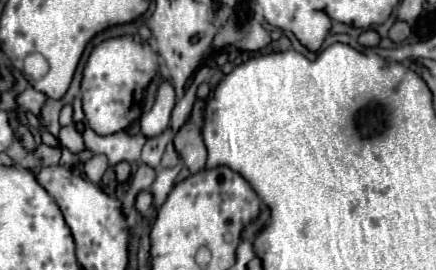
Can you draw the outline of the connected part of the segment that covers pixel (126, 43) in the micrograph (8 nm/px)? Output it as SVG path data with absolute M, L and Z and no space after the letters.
M119 37L107 39L99 47L95 47L87 61L81 85L83 109L89 127L99 135L109 135L127 129L139 113L139 105L135 105L139 103L139 99L135 99L137 91L141 91L143 101L143 81L147 87L157 71L159 71L157 53L151 49L149 43L137 43L131 37Z

